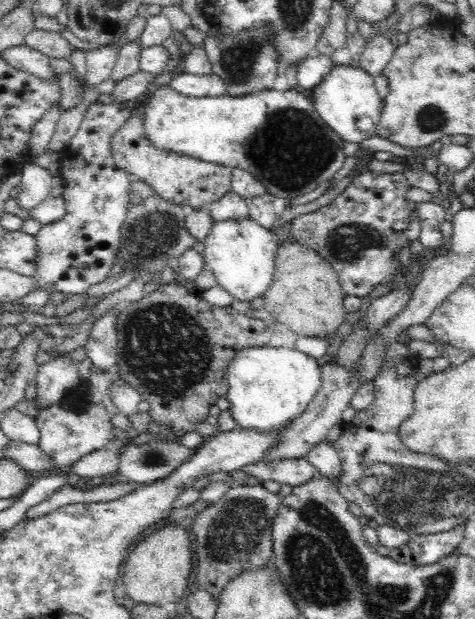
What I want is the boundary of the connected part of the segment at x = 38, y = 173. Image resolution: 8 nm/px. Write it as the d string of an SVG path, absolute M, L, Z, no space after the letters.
M30 160L23 166L21 191L17 198L21 208L31 210L51 195L54 177L41 166L33 164Z

